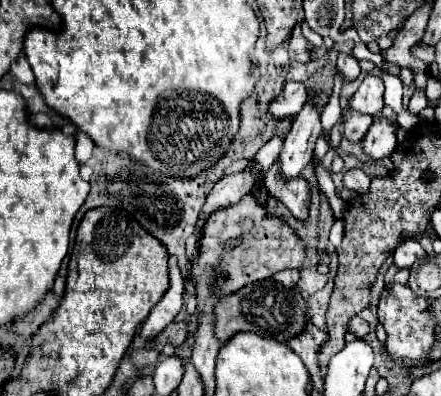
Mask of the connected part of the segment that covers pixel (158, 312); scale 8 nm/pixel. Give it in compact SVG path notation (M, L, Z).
M177 264L169 268L169 280L171 280L169 290L155 304L155 308L151 310L149 318L145 320L145 324L141 328L139 336L143 340L149 340L149 338L157 336L159 332L163 332L165 326L169 322L173 322L177 312L183 308L183 276L181 276L181 268Z

